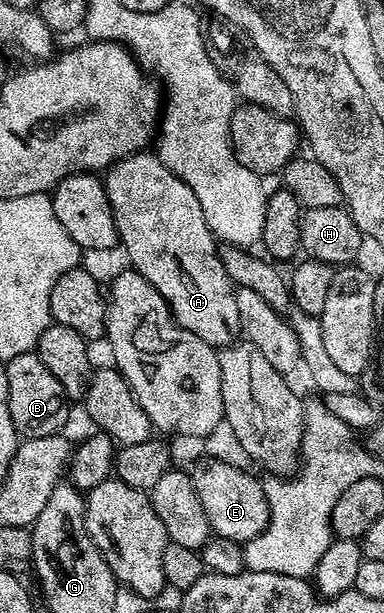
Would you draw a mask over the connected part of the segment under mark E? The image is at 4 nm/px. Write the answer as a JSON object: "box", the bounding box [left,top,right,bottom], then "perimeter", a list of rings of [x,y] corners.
{"box":[190,459,270,545],"perimeter":[[[202,459],[192,467],[190,479],[194,482],[196,497],[200,497],[200,505],[204,505],[210,530],[217,538],[244,545],[264,533],[270,520],[270,510],[259,476],[249,475],[244,468],[225,463],[222,459]]]}

